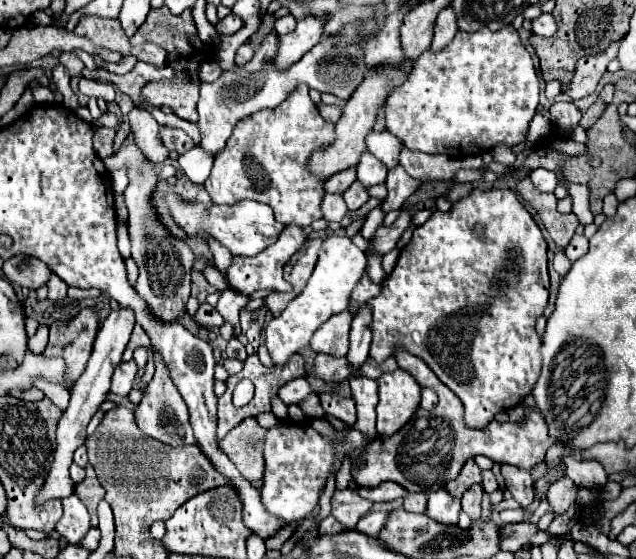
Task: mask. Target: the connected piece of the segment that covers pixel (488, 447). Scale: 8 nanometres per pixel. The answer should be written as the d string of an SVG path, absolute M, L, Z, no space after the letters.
M401 349L395 353L395 359L399 367L411 373L421 387L433 389L439 397L439 403L431 411L417 409L411 421L395 435L375 437L369 443L367 455L365 455L367 463L361 469L353 467L353 479L361 487L373 487L385 481L393 481L405 487L409 493L439 491L445 487L447 481L457 479L465 461L475 455L485 455L497 463L509 463L519 469L531 471L531 467L535 467L537 463L545 459L547 449L555 443L553 437L549 437L545 419L537 411L529 413L529 417L525 419L525 425L499 423L493 419L483 429L467 427L463 419L463 405L459 397L435 377L435 373L425 365L425 361Z

